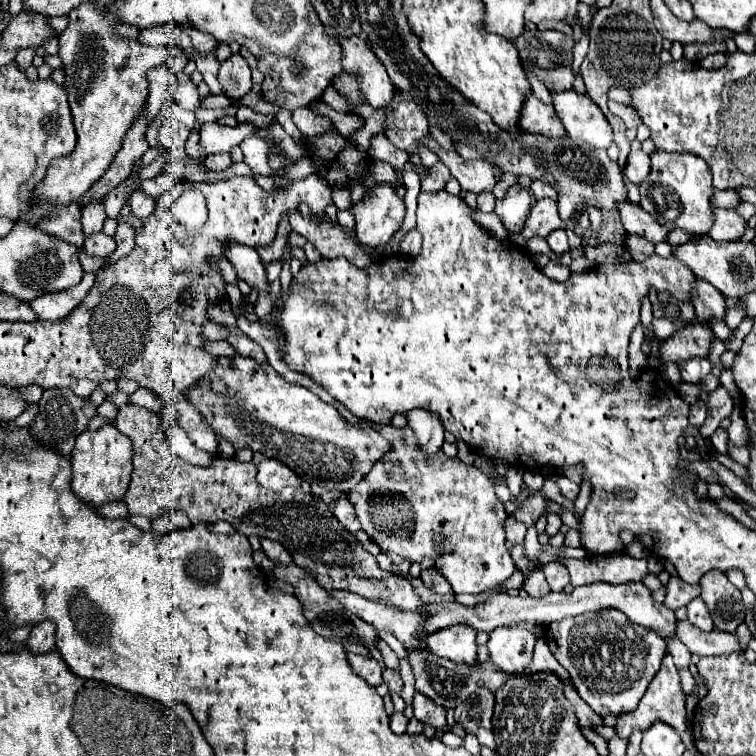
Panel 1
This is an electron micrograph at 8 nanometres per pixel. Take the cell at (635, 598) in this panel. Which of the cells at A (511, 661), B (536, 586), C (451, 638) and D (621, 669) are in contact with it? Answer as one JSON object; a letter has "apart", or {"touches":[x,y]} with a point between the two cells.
{"A":{"touches":[504,626]},"B":{"touches":[540,596]},"C":{"touches":[455,625]},"D":{"touches":[616,609]}}

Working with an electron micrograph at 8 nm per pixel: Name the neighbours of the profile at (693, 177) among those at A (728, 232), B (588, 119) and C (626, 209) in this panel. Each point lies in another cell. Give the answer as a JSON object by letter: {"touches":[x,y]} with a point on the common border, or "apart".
{"A":{"touches":[713,221]},"B":"apart","C":{"touches":[653,217]}}

